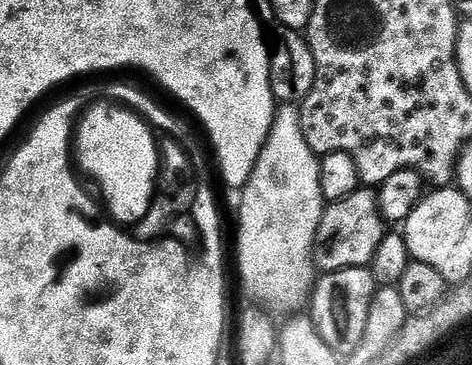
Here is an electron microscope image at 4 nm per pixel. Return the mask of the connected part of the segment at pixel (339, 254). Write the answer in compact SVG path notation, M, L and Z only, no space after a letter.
M358 189L350 197L325 206L320 227L316 230L315 266L324 273L346 267L368 267L385 234L386 223L380 213L377 192Z

